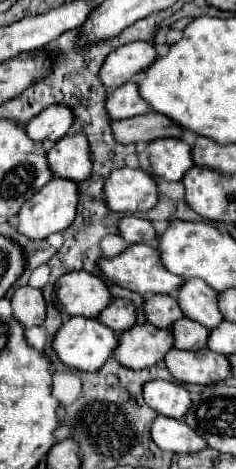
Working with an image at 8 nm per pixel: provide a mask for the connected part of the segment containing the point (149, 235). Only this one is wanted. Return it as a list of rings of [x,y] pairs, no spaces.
[[[128,215],[118,225],[120,235],[128,243],[146,243],[146,245],[158,245],[158,231],[152,227],[148,219],[140,219],[134,215]]]

